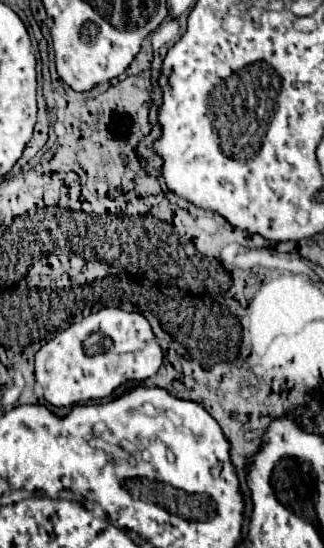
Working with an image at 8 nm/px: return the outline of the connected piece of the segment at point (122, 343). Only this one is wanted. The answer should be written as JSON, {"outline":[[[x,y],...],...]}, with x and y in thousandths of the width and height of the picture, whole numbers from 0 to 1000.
{"outline":[[[318,562],[194,602],[108,646],[108,693],[157,741],[231,741],[244,734],[330,726],[386,697],[454,693],[500,662],[503,639],[435,573]]]}

